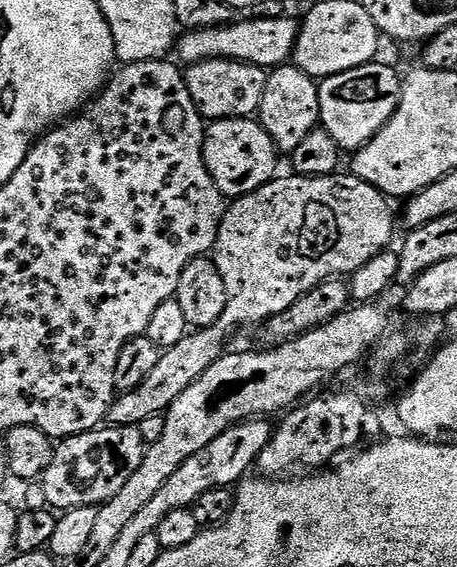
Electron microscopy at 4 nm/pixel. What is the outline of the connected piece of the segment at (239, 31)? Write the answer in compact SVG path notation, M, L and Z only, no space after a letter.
M250 17L244 19L244 23L236 21L230 27L206 27L200 31L187 31L180 34L177 39L177 52L179 51L180 57L184 59L184 64L203 63L206 59L228 59L264 69L274 69L284 66L292 58L300 29L300 24L296 20L294 23L291 17L277 20L257 20Z

